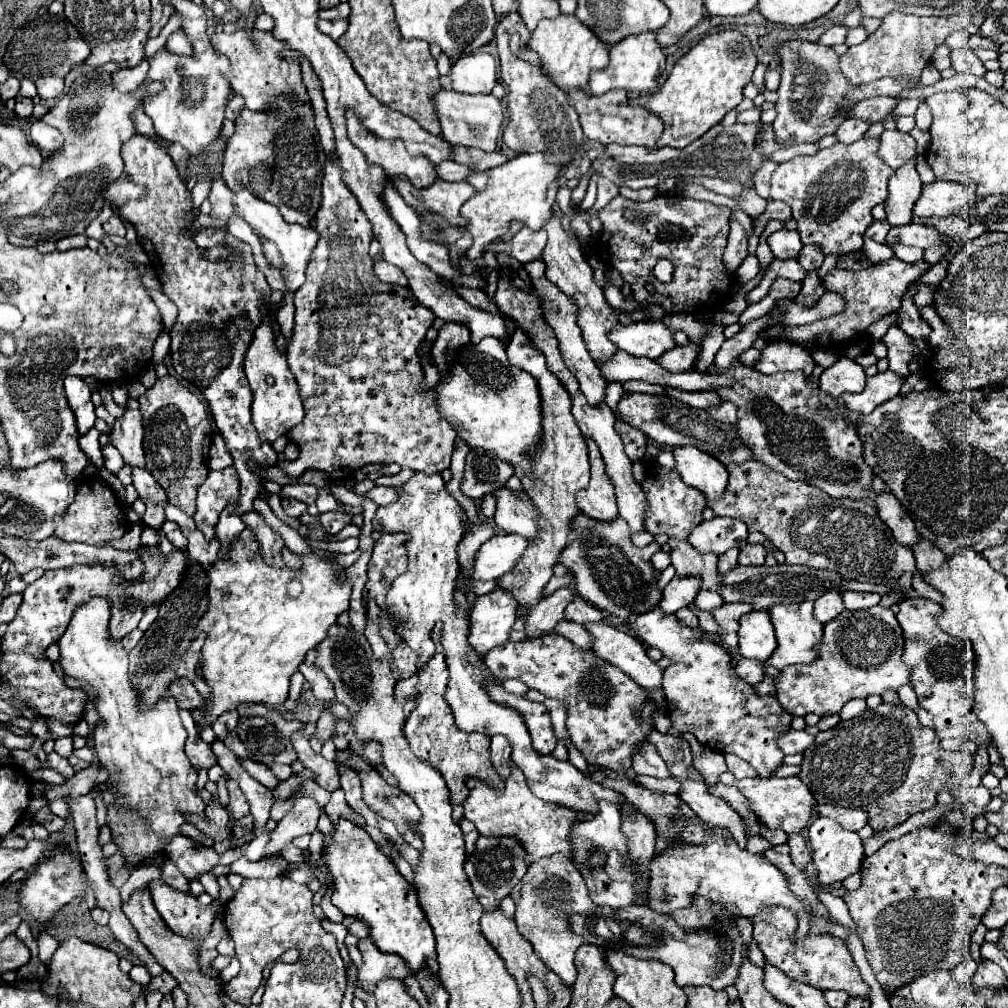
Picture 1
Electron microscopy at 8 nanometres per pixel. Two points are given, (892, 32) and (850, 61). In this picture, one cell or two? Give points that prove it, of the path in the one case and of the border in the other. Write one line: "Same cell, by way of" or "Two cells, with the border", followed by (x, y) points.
Same cell, by way of (890, 40)

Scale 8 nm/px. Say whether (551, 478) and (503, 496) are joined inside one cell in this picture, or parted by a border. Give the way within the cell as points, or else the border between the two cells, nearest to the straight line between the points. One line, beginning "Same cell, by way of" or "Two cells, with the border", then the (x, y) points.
Two cells, with the border (525, 492), (539, 509), (540, 514), (538, 523), (540, 534), (533, 543), (529, 543)

